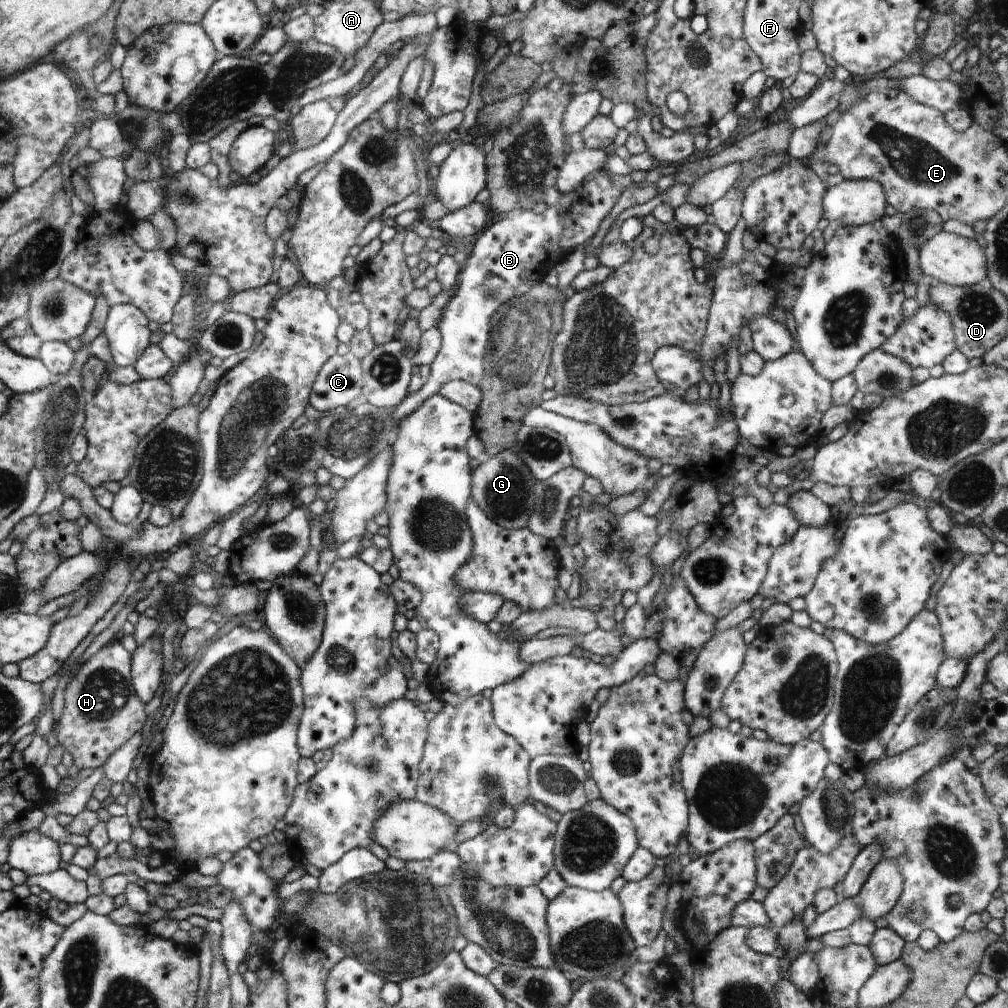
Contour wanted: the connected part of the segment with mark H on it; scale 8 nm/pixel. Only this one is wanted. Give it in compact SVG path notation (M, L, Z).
M110 642L80 666L67 684L65 707L54 732L80 770L102 767L115 750L142 731L146 712L130 676L130 658L133 656L121 643Z

